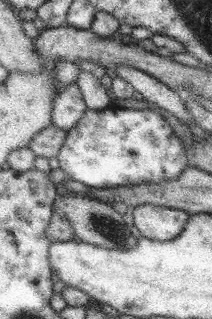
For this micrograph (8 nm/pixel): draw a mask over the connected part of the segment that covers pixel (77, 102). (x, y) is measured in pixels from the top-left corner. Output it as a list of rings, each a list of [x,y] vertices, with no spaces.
[[[75,82],[56,92],[54,97],[51,122],[55,128],[66,132],[71,129],[87,110]]]

